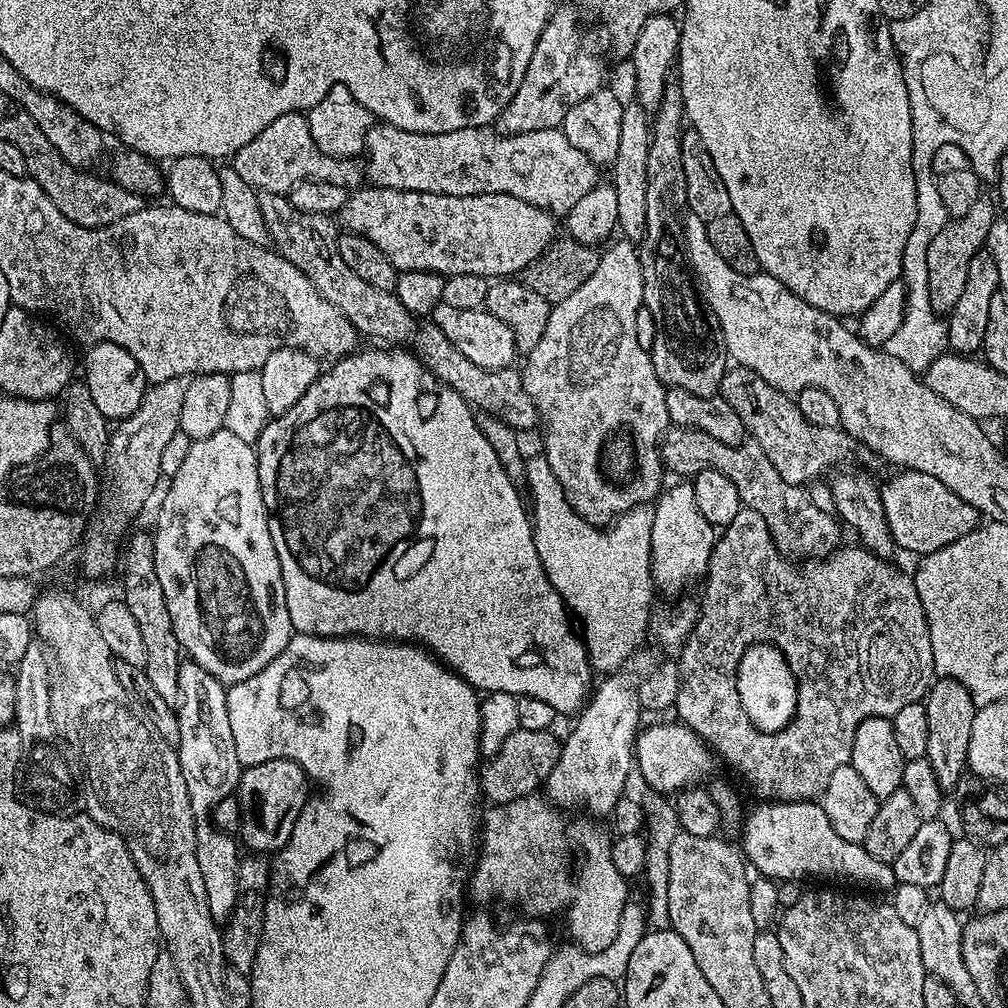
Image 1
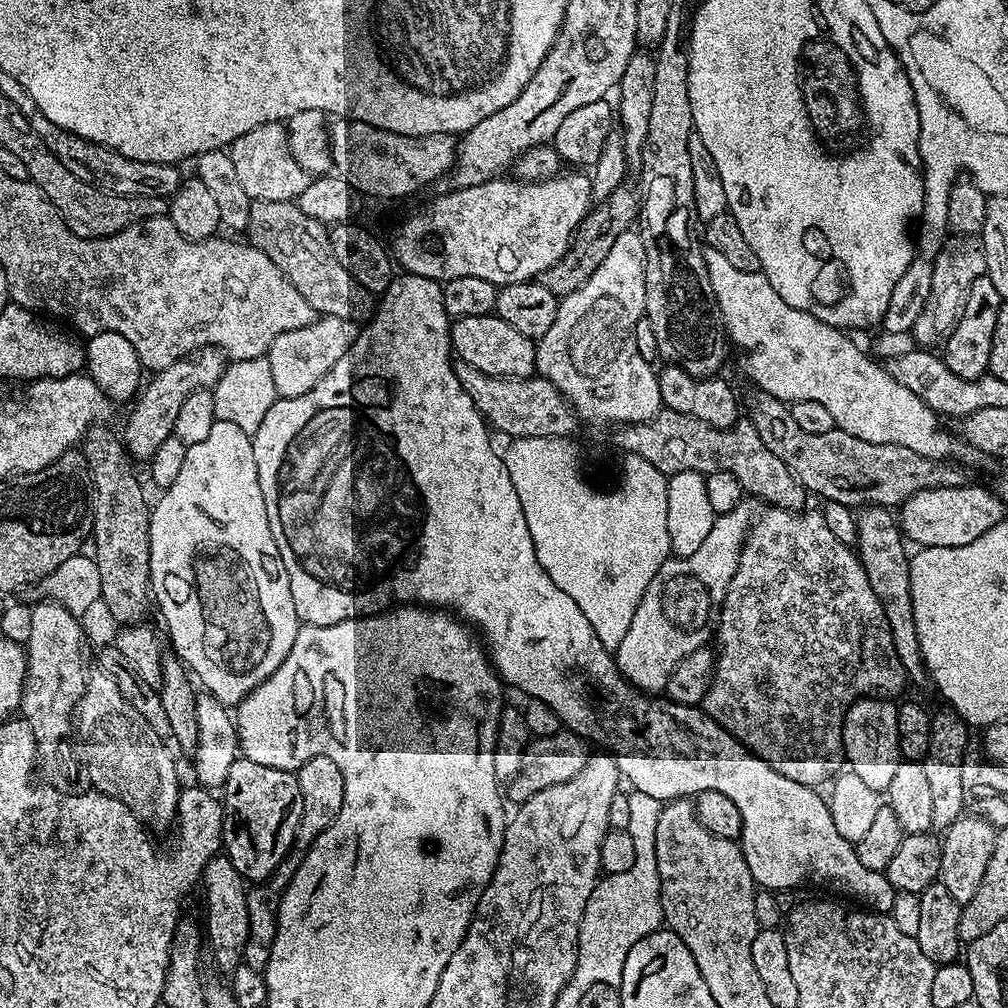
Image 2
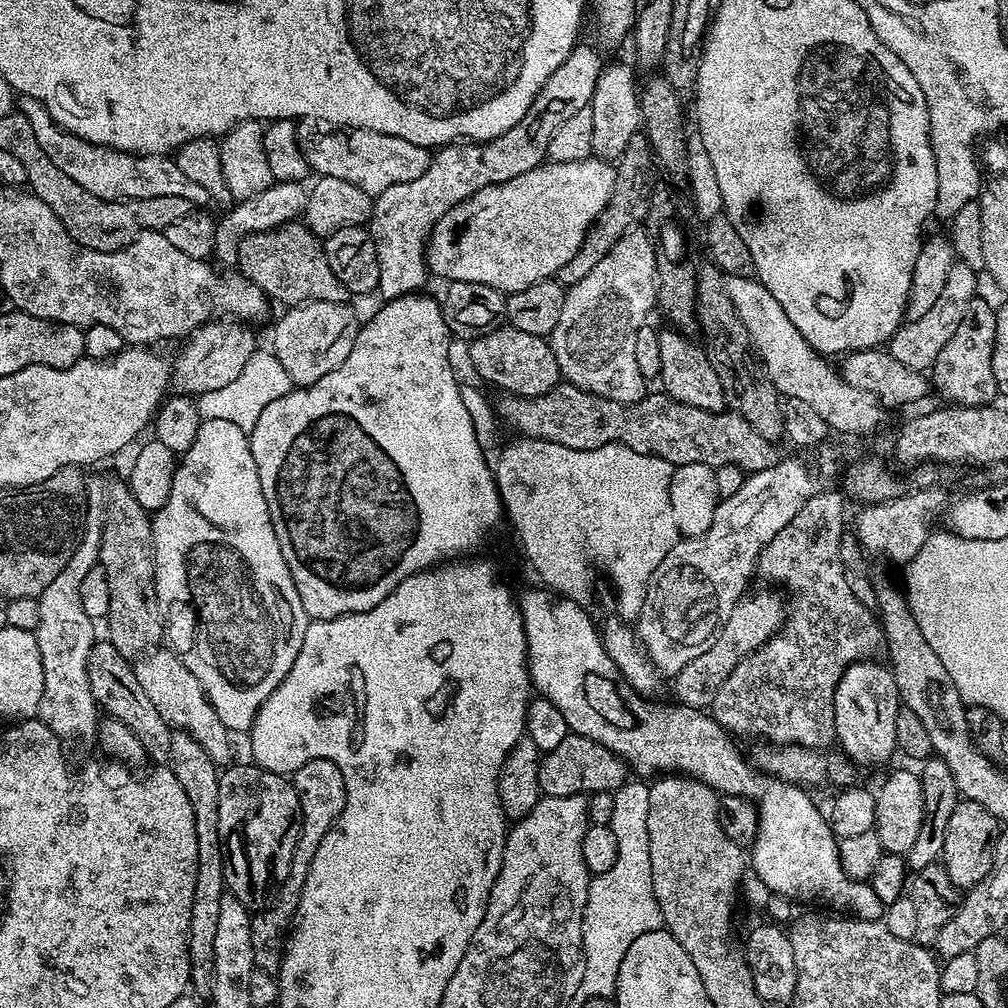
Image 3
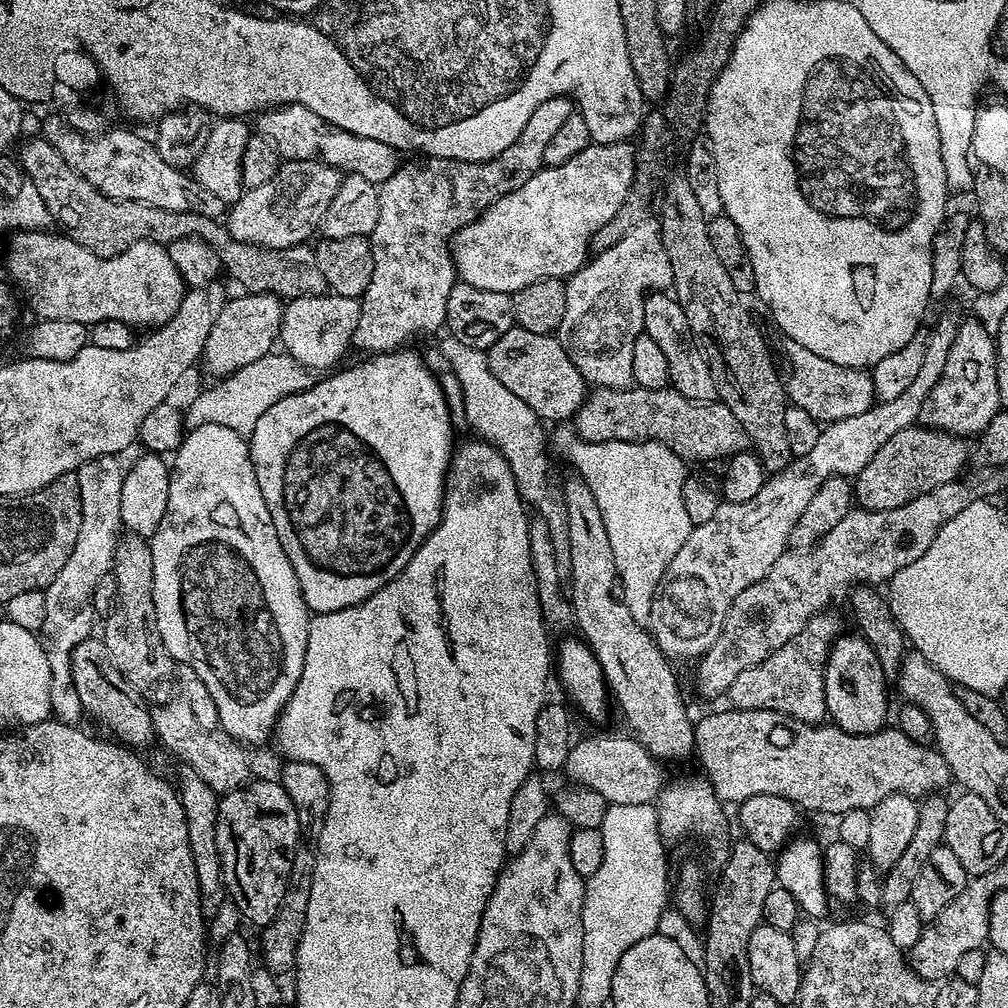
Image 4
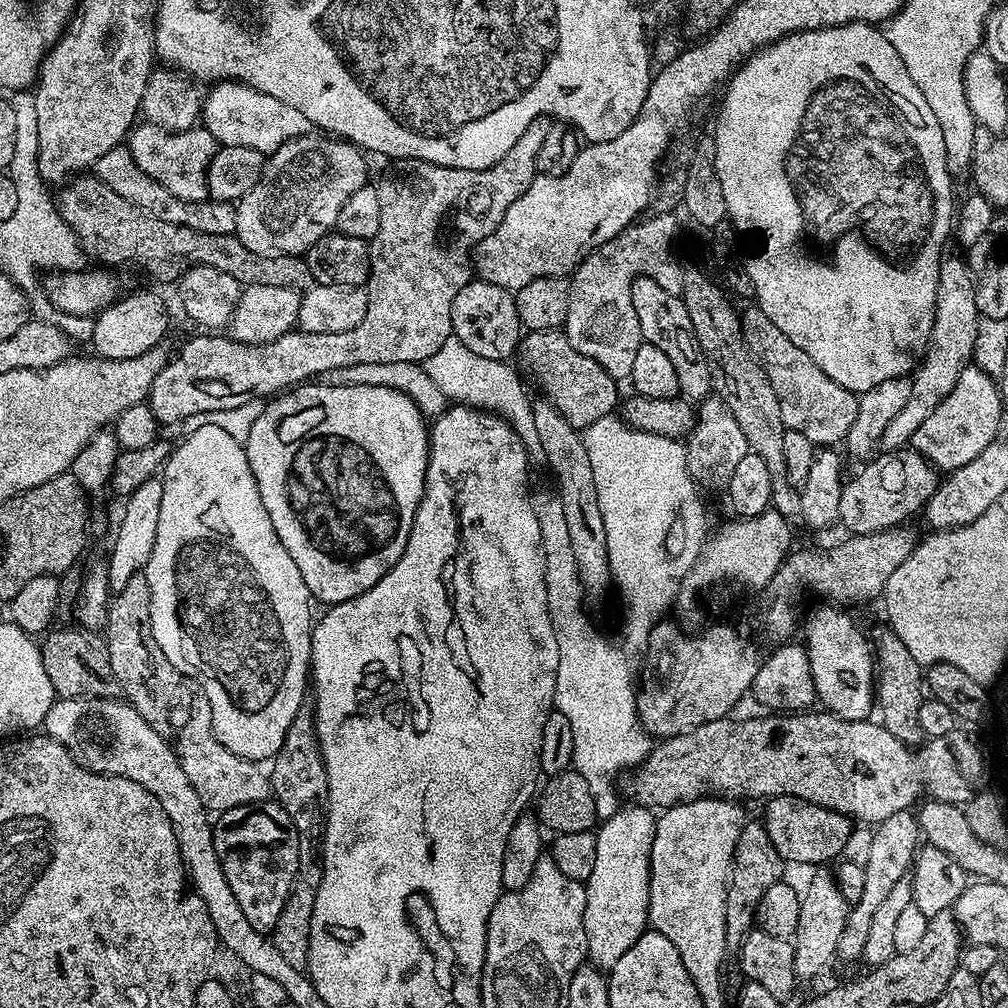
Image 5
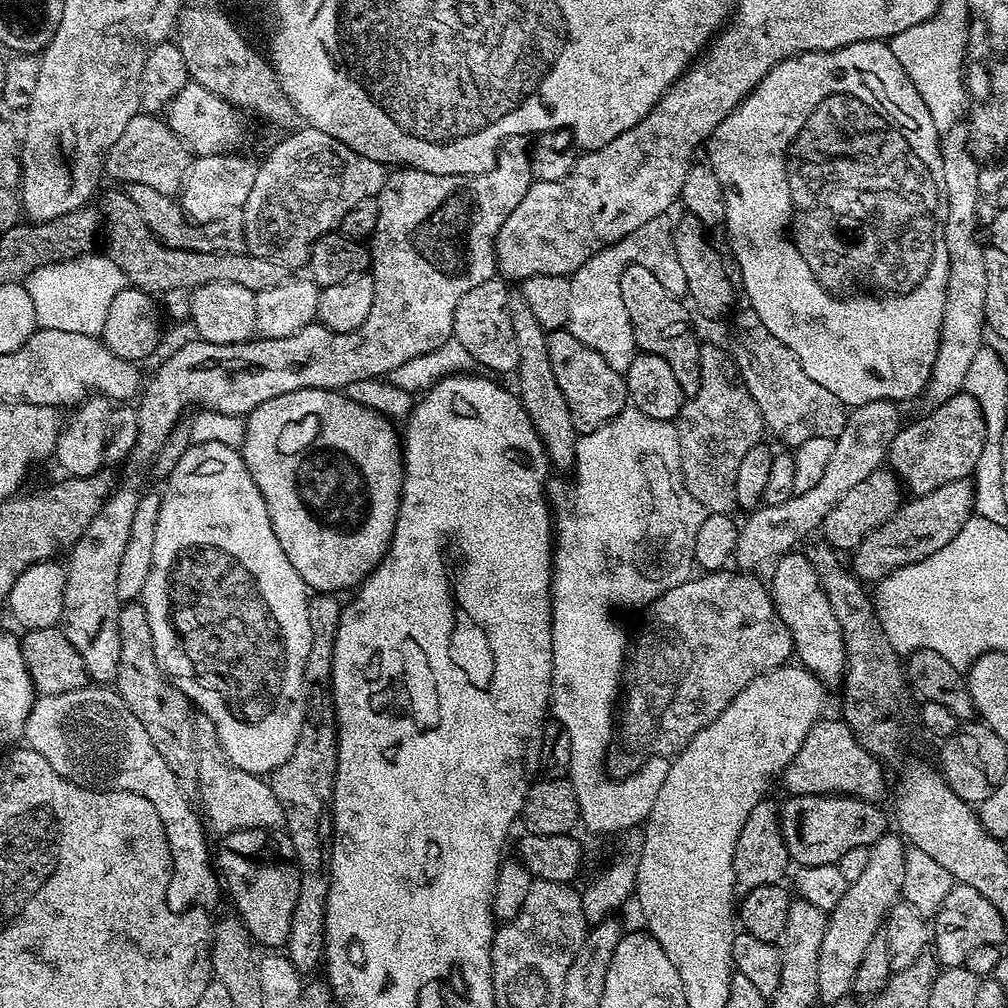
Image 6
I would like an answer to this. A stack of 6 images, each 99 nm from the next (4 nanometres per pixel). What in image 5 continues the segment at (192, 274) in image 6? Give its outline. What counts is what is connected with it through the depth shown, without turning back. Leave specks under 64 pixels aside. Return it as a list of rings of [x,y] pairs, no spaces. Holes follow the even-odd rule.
[[[95,174],[77,175],[71,183],[61,187],[59,192],[60,196],[58,194],[55,203],[61,218],[77,236],[85,257],[92,259],[93,256],[100,263],[97,265],[137,264],[138,267],[152,272],[153,278],[164,284],[171,280],[172,283],[179,281],[194,261],[214,266],[218,270],[226,270],[226,274],[230,274],[230,278],[234,278],[241,286],[257,284],[307,290],[314,283],[307,259],[277,254],[259,256],[242,246],[235,234],[202,234],[192,232],[186,226],[162,222],[149,212],[126,202],[122,194],[114,194],[114,190],[110,190],[110,186],[103,184]]]

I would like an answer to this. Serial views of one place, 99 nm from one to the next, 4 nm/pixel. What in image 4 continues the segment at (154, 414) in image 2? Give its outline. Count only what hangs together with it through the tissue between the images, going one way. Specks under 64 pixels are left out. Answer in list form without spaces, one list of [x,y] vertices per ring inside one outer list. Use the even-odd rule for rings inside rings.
[[[248,292],[240,295],[244,296],[233,295],[225,302],[222,314],[215,319],[214,326],[210,329],[210,335],[206,337],[202,365],[204,364],[205,370],[212,375],[212,378],[223,378],[232,372],[242,370],[242,366],[250,366],[250,362],[258,362],[258,358],[268,355],[277,347],[284,313],[284,304],[280,297],[272,296],[269,292]]]

